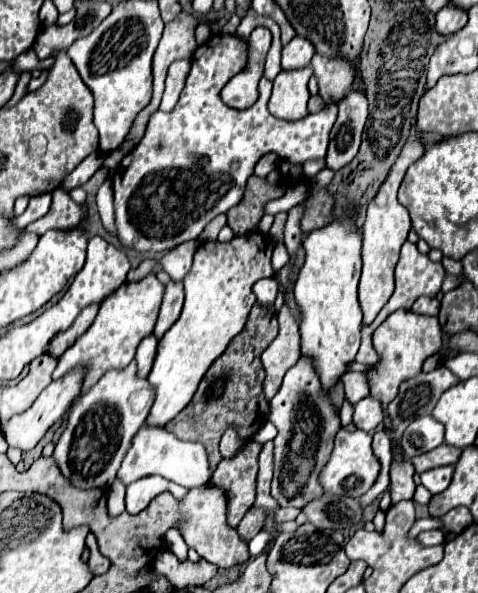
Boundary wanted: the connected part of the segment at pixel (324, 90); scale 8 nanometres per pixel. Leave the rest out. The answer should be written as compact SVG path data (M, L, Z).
M315 53L311 67L319 83L319 95L325 103L337 103L355 79L355 69L343 59L327 59Z

